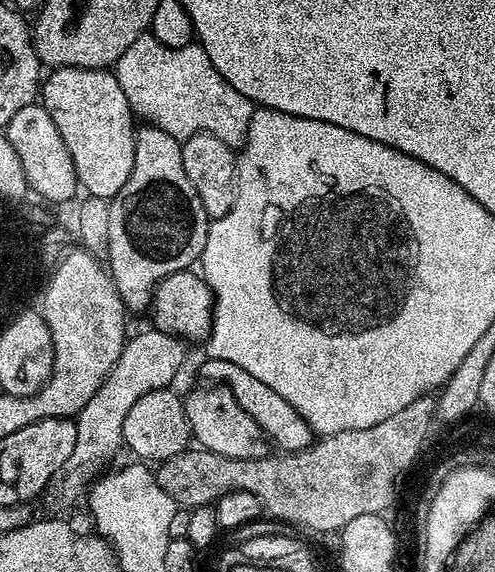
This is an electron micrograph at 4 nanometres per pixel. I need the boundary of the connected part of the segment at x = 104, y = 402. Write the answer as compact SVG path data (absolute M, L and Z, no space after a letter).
M148 328L127 341L120 359L112 372L97 389L96 395L75 417L77 424L76 447L44 491L44 499L54 508L64 508L74 503L87 491L91 482L101 473L100 468L123 445L123 422L128 410L148 392L167 389L184 362L185 343L168 333Z

